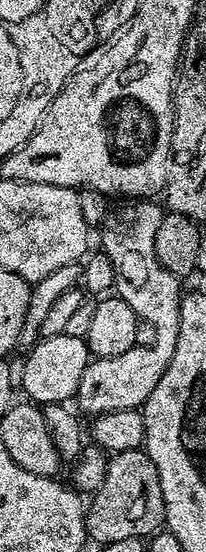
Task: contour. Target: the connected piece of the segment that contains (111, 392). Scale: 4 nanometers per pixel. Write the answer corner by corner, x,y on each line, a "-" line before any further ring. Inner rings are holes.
125,202
122,208
109,212
101,224
100,251
107,254
115,270
113,288
131,310
135,310
138,321
153,323
155,342
150,348
132,348
127,354
111,358
90,359
83,378
79,378
79,390
75,397
78,404
89,418
102,416
108,412
118,412
128,408
140,409
145,400
155,390
159,378
175,354
175,342
179,338
179,310
183,295
182,281
174,272
169,272
159,262
153,249
152,239
137,240
133,244
133,208

